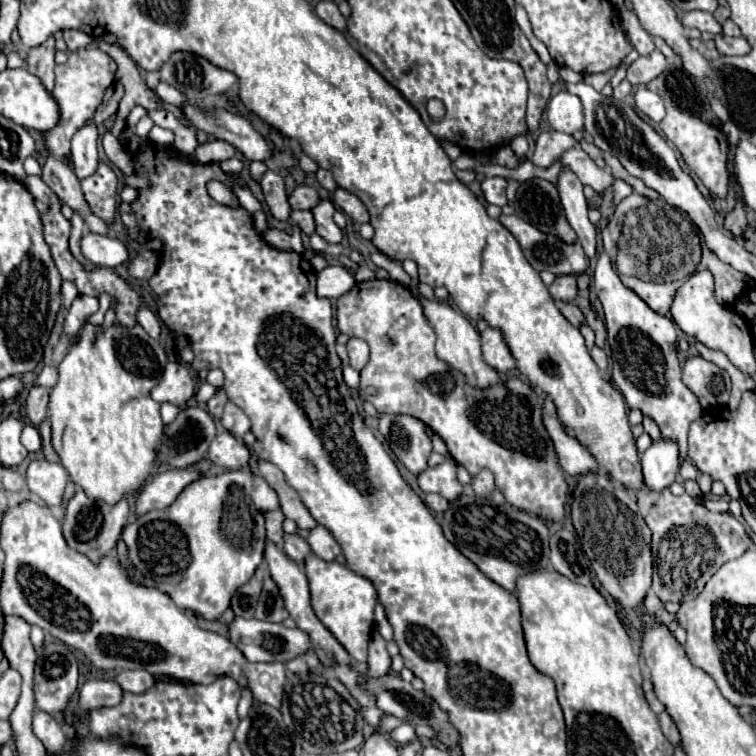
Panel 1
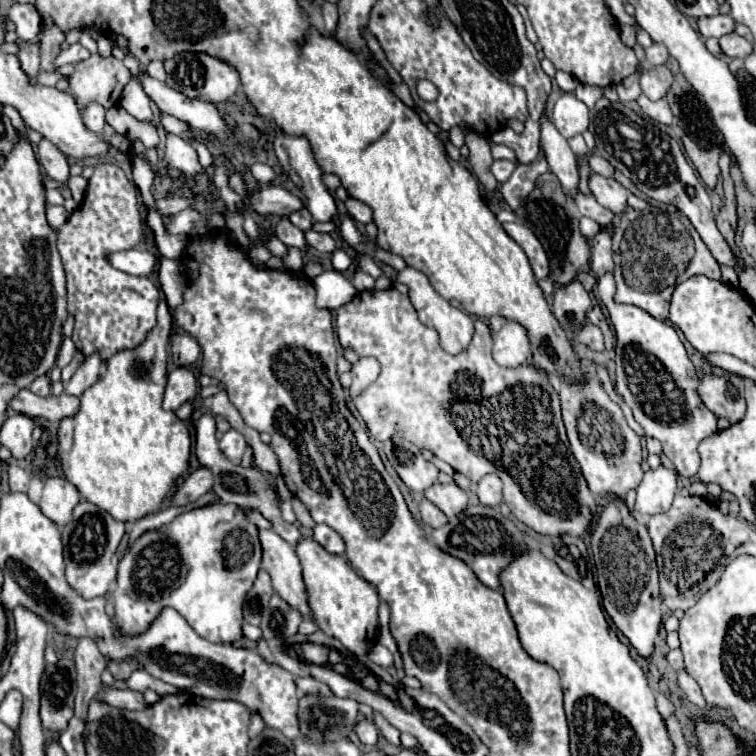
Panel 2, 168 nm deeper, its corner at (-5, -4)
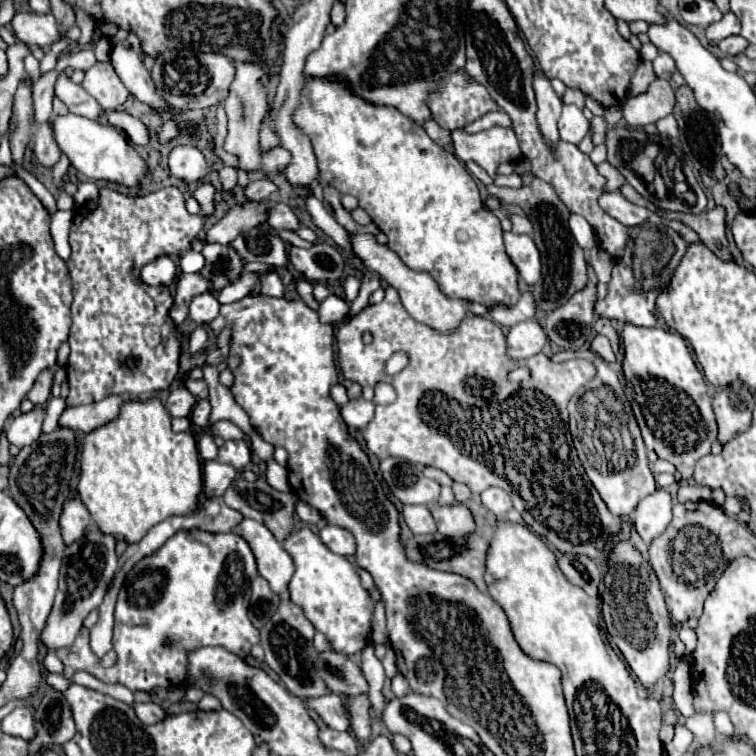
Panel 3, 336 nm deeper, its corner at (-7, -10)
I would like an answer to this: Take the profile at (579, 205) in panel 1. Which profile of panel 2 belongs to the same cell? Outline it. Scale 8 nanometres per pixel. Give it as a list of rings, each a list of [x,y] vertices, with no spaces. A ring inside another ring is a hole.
[[[545,116],[541,118],[541,146],[549,162],[549,170],[559,178],[567,198],[573,200],[573,196],[579,192],[577,156],[571,152],[567,140]]]

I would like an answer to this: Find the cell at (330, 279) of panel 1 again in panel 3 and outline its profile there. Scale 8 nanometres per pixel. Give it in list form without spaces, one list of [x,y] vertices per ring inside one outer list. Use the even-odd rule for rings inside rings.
[[[327,296],[319,306],[319,318],[327,324],[339,324],[349,316],[349,304],[339,296]]]

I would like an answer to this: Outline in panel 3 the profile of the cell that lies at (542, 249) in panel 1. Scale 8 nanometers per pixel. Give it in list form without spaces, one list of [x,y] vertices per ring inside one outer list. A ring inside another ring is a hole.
[[[505,232],[505,248],[507,256],[515,264],[521,280],[527,284],[535,284],[541,274],[541,260],[539,260],[539,250],[533,242],[531,236],[519,236],[513,232]]]

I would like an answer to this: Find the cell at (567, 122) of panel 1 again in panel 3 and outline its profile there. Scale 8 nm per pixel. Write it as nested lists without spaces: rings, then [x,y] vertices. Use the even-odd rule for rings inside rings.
[[[565,104],[559,118],[559,136],[569,144],[579,144],[589,132],[589,120],[575,104]]]

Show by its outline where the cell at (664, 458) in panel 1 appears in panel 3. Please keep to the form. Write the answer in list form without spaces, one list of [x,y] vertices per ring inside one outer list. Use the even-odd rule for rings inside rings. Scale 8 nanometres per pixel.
[[[665,490],[643,498],[633,512],[633,524],[645,544],[651,544],[671,522],[671,496]]]

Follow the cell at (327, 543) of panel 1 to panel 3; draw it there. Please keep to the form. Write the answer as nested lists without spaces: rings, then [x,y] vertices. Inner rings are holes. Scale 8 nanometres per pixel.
[[[325,526],[321,532],[319,532],[321,540],[335,552],[335,554],[341,554],[341,556],[353,556],[355,550],[357,550],[357,544],[355,544],[355,538],[349,530],[341,528],[341,526]]]

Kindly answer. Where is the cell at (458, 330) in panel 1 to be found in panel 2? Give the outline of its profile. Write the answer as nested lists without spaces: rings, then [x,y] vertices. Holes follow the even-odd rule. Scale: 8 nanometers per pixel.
[[[407,266],[403,272],[399,272],[395,276],[395,282],[405,282],[409,286],[409,298],[411,298],[411,304],[415,306],[417,314],[419,314],[419,320],[429,326],[429,328],[435,328],[439,332],[439,340],[441,340],[441,348],[449,354],[461,354],[465,352],[465,348],[471,344],[473,340],[473,332],[475,332],[475,324],[471,320],[471,316],[459,308],[453,308],[445,298],[441,298],[433,286],[429,284],[427,276],[411,266]]]

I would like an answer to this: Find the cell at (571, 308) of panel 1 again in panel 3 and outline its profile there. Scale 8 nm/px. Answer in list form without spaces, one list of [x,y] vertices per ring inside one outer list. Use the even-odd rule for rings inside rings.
[[[595,336],[593,342],[591,342],[591,348],[593,348],[603,360],[615,362],[615,354],[613,354],[613,350],[611,350],[611,346],[609,346],[609,340],[607,340],[605,336]]]

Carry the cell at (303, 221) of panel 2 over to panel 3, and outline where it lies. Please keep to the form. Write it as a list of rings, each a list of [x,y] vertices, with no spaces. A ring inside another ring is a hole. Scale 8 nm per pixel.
[[[277,202],[273,208],[269,208],[267,212],[267,224],[275,230],[281,230],[281,228],[287,228],[287,230],[297,230],[301,224],[299,224],[299,218],[293,214],[293,210],[283,204],[283,202]]]

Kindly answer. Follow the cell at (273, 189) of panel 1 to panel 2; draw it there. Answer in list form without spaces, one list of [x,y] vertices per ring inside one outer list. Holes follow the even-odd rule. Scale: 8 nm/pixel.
[[[287,216],[279,218],[277,228],[275,228],[275,234],[277,234],[277,238],[279,238],[285,246],[297,246],[297,248],[301,248],[301,250],[307,250],[303,232],[301,232],[297,226],[293,226]]]

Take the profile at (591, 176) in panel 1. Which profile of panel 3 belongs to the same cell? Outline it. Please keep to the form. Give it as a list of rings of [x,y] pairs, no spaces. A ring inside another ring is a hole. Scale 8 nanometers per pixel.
[[[617,190],[617,192],[605,192],[599,200],[601,208],[611,214],[613,218],[617,218],[621,224],[633,228],[633,226],[639,226],[643,224],[647,218],[649,218],[649,210],[647,208],[641,208],[637,204],[631,204],[629,200],[623,198],[623,194]]]

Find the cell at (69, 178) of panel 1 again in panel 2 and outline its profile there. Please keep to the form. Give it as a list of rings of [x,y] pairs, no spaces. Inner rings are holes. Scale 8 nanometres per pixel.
[[[41,140],[39,142],[39,162],[45,168],[47,176],[57,182],[63,184],[69,180],[69,162],[67,156],[49,140]]]

